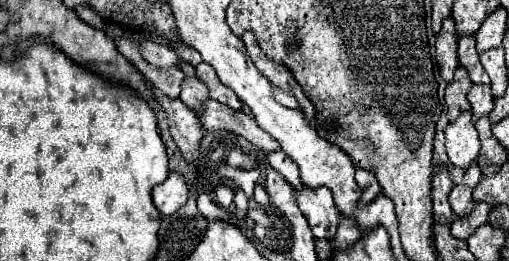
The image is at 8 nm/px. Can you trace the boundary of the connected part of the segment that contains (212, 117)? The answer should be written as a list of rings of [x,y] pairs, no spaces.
[[[210,99],[206,103],[204,111],[200,113],[200,121],[202,121],[204,129],[208,129],[208,131],[230,131],[234,135],[244,137],[246,141],[260,147],[262,151],[280,149],[280,145],[262,127],[258,127],[256,119],[250,113],[246,113],[242,109],[232,111],[232,109],[228,109],[228,105],[222,105],[214,99]]]

